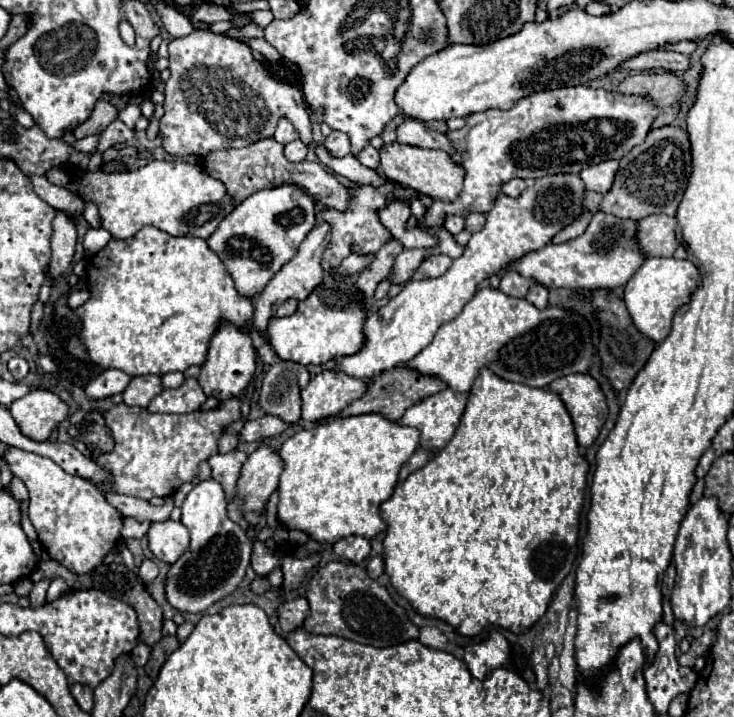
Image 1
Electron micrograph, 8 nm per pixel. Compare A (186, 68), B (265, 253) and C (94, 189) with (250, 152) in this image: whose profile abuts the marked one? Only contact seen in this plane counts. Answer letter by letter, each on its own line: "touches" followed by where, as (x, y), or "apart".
A: touches (237, 147)
B: touches (277, 187)
C: touches (219, 181)

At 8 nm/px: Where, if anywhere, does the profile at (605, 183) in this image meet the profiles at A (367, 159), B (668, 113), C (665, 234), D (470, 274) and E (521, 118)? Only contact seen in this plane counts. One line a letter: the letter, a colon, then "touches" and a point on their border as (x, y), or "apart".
A: apart
B: apart
C: apart
D: touches (583, 182)
E: touches (597, 163)

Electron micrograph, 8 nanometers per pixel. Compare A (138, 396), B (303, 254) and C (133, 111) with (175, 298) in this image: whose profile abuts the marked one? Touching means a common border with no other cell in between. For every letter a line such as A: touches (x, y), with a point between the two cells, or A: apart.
A: touches (147, 374)
B: touches (254, 309)
C: apart

